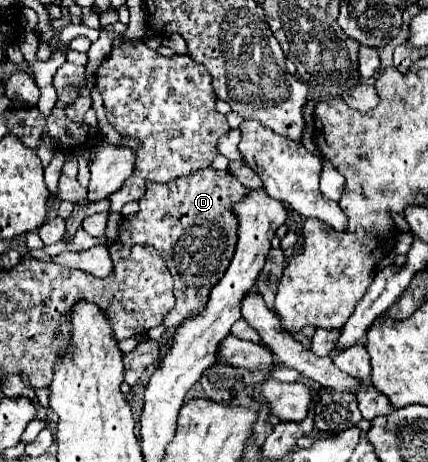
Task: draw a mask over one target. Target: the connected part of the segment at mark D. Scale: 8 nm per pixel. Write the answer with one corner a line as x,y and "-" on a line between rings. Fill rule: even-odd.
210,167
198,169
170,183
146,181
140,211
122,219
118,241
122,245
152,245
160,251
174,277
176,305
162,321
166,329
176,329
186,319
204,311
210,289
222,279
234,255
236,219
230,211
230,203
242,199
246,191
248,189
228,171
214,171

